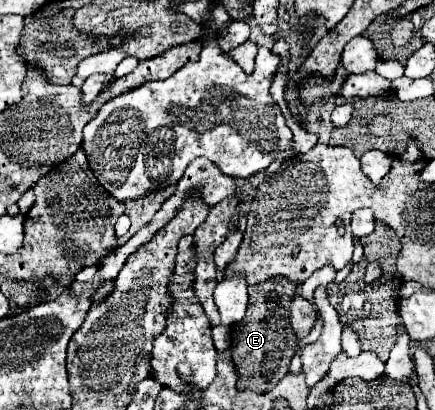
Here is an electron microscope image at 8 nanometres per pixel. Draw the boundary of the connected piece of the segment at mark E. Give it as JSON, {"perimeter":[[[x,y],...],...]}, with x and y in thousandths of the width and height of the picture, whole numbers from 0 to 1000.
{"perimeter":[[[634,673],[634,683],[611,683],[607,693],[570,698],[575,737],[566,771],[552,780],[552,790],[533,795],[533,863],[552,917],[547,941],[602,961],[630,946],[634,932],[662,912],[667,878],[685,849],[685,824],[667,795],[662,751],[685,698],[690,693],[671,693],[671,683],[653,683],[653,673]]]}

